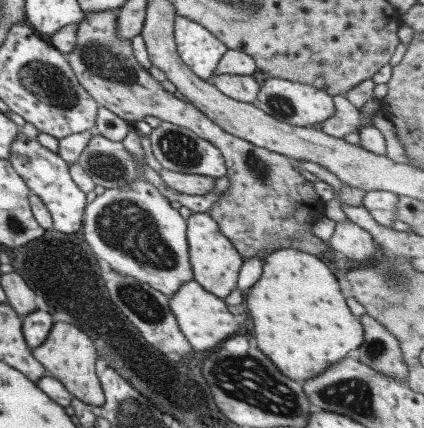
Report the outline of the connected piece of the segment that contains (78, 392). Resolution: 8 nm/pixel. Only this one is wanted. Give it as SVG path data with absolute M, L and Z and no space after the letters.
M54 322L42 344L31 350L32 356L44 367L46 374L54 377L74 400L87 405L100 406L104 402L97 375L94 373L96 350L90 338L79 327L66 322Z

